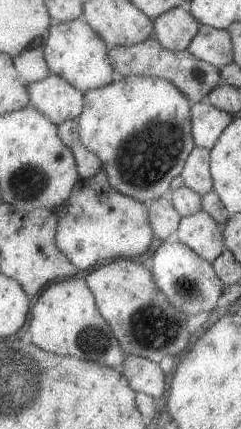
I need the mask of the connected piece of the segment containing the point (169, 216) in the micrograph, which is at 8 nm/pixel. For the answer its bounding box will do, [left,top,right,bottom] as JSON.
[150,196,182,241]

